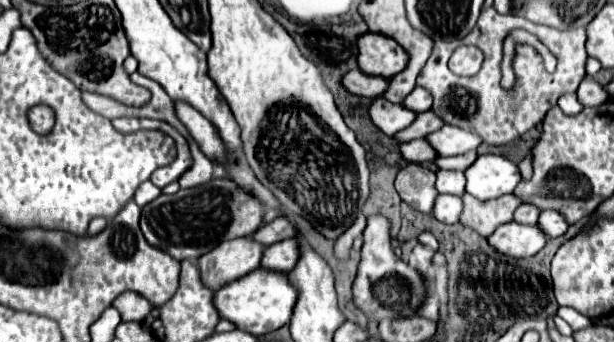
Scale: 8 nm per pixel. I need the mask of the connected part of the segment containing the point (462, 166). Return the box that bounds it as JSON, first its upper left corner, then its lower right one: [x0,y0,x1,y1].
[436,151,478,171]

